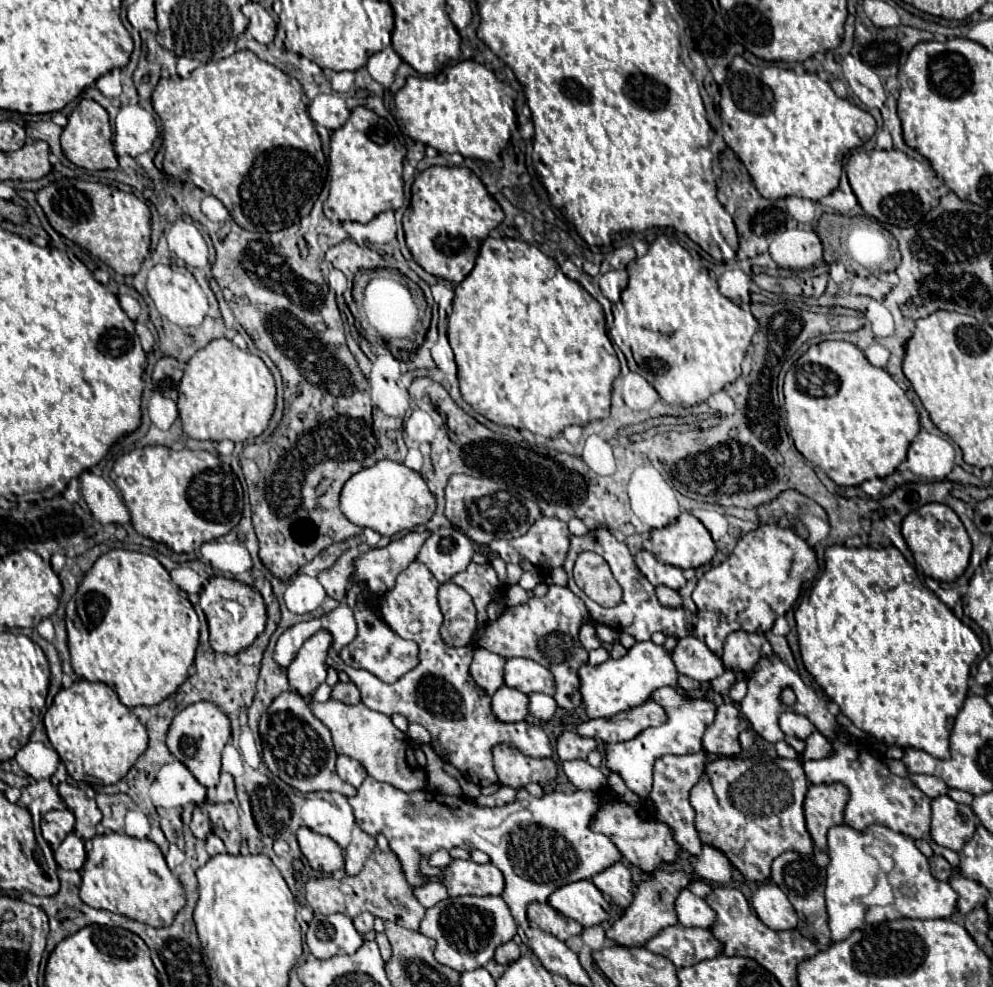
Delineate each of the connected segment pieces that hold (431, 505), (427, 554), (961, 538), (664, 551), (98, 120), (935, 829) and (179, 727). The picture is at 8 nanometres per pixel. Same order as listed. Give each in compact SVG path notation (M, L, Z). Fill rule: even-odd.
M389 459L377 461L373 467L355 473L341 489L341 511L345 517L359 525L377 531L383 537L393 537L401 531L411 531L423 525L435 513L435 497L429 493L421 475L403 463Z
M439 527L423 543L417 559L427 565L439 583L443 583L465 571L473 553L473 541L467 539L467 535L455 527Z
M927 503L903 519L901 531L915 555L915 563L927 577L933 577L937 581L955 581L969 565L971 541L963 523L951 507L943 503Z
M681 513L673 525L653 529L651 545L655 559L679 569L697 569L715 557L715 543L709 531L689 513Z
M83 99L73 113L69 115L69 123L61 133L61 149L63 155L75 163L77 167L99 171L99 169L117 169L117 157L111 143L111 125L107 111L93 99Z
M947 795L931 801L931 837L937 845L961 851L977 827L977 817L969 805L955 803Z
M199 701L189 707L185 707L181 713L175 715L173 723L169 725L167 733L167 747L171 755L181 761L195 779L205 787L215 787L219 781L219 769L221 769L221 751L231 739L231 723L225 713L219 711L213 703Z

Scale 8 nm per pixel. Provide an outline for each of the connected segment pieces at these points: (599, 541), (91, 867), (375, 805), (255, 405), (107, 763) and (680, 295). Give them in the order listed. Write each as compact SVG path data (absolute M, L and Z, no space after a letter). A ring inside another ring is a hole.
M605 527L589 529L583 537L571 537L571 547L569 547L569 551L567 551L563 569L565 569L567 577L569 577L567 587L587 605L591 617L593 617L597 623L603 623L603 625L607 625L607 627L611 627L611 629L615 629L615 631L619 631L619 633L629 633L629 635L635 637L637 641L649 641L651 635L657 633L657 631L661 631L661 633L667 635L667 637L675 637L675 639L681 639L681 637L685 637L687 633L693 631L693 623L691 623L691 617L693 617L693 615L691 615L687 609L683 609L683 607L681 607L681 609L663 607L663 605L657 601L657 597L655 597L653 585L647 583L645 575L641 575L641 571L635 567L633 555L629 553L627 545L621 543L621 541L617 541L617 539L613 537L613 533L611 533L609 529L605 529ZM581 551L595 551L595 553L599 553L599 555L609 563L609 567L613 569L615 579L617 579L619 585L623 587L623 601L621 601L619 605L615 605L613 609L605 609L605 607L597 605L595 601L591 601L591 599L575 585L575 581L571 579L571 569L573 569L573 563L575 563L575 555L579 555Z
M105 833L93 837L91 845L87 843L87 863L83 865L81 877L83 883L81 883L79 897L83 903L95 909L107 909L111 913L125 915L129 919L135 919L151 927L169 927L177 911L185 905L185 891L179 879L169 871L161 849L149 839L135 839L125 833Z
M367 777L363 785L357 789L357 795L347 797L349 805L353 807L355 823L369 835L385 835L391 849L397 853L397 857L403 863L407 883L411 887L421 887L427 883L427 877L421 873L421 861L429 859L431 853L439 849L451 851L453 847L461 847L465 851L479 849L491 857L491 863L505 875L505 893L501 895L515 921L523 927L527 925L525 909L531 901L545 903L547 897L557 891L559 887L579 881L581 877L593 877L613 863L621 861L621 851L611 843L609 837L597 835L591 831L591 821L595 813L601 807L601 793L599 791L575 791L575 793L561 793L553 791L543 795L541 799L531 797L525 789L517 791L517 799L503 807L479 807L469 799L455 797L455 795L443 795L435 791L399 791L397 787L391 787L387 783L381 783L373 777Z
M213 339L207 347L199 349L187 363L183 379L179 383L179 417L183 421L183 431L191 439L209 439L209 441L223 441L231 439L235 443L249 441L257 435L261 435L269 419L273 415L276 403L276 387L271 371L261 361L261 357L241 351L237 345L233 345L229 339Z
M79 679L71 687L61 689L44 714L43 723L69 775L89 785L117 783L147 749L145 725L119 701L115 691L101 681Z
M658 236L643 257L627 265L627 271L628 285L622 291L620 301L612 303L614 322L609 335L625 355L629 369L641 373L665 403L697 405L741 375L745 349L751 345L751 337L759 323L749 311L723 297L717 289L717 281L713 281L707 269L693 261L674 238Z

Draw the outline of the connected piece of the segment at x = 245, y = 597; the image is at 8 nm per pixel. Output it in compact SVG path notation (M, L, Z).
M211 577L207 587L201 591L199 601L207 623L209 623L209 643L215 653L227 653L235 655L243 651L243 647L249 647L259 633L263 633L265 627L265 603L263 597L249 585L243 585L239 581L231 581L225 577Z

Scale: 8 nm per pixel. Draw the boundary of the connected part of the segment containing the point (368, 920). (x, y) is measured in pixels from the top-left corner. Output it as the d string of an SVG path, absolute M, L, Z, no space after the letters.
M361 913L361 915L357 915L355 919L353 919L353 925L355 925L355 929L361 933L361 935L365 935L365 933L369 933L369 931L373 931L373 915L371 913Z

